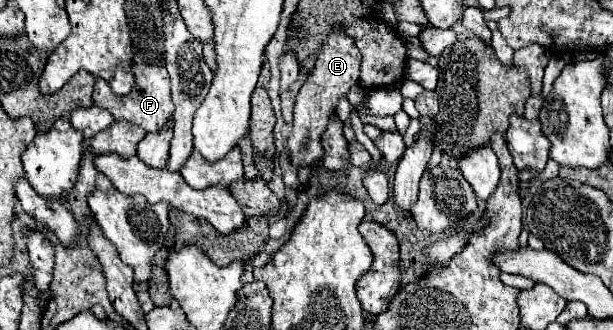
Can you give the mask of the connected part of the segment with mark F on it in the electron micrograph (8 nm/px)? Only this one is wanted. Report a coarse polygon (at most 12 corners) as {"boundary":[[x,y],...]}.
{"boundary":[[133,61],[133,91],[97,79],[95,105],[147,133],[173,117],[167,69]]}

